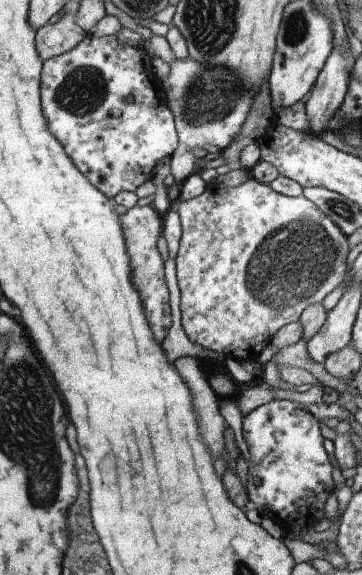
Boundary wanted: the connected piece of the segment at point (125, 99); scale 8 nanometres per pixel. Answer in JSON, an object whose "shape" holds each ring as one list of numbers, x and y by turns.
{"shape":[[87,33,85,39,75,49,71,49,71,51,62,55,51,57,44,62,41,82,43,83,41,98,43,99,45,117,49,119,49,130,55,135,57,141,61,143,61,147,65,149,65,154,69,155,69,159,75,163,75,167,89,179,89,183,97,187,109,199,114,199,117,193,121,193,121,191,135,192,139,185,143,185,145,181,153,179,153,167,161,159,165,159,165,157,171,158,171,153,177,149,177,131,175,131,176,123,173,123,173,113,169,111,165,101,163,101,163,107,161,107,161,89,159,89,157,79,149,79,149,75,147,75,145,51,139,49,139,47,131,47,127,43,117,41,115,35,93,37,93,35]]}

